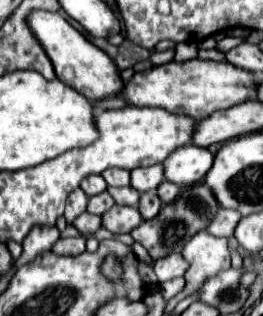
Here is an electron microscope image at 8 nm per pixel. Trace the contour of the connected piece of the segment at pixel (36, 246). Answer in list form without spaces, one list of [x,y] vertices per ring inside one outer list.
[[[34,225],[34,229],[30,229],[28,237],[22,241],[22,255],[18,257],[16,265],[22,267],[30,261],[34,261],[34,257],[38,253],[44,253],[44,251],[50,251],[52,245],[58,241],[60,237],[60,231],[56,229],[56,225]]]

